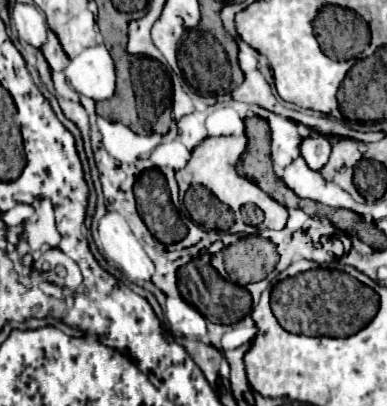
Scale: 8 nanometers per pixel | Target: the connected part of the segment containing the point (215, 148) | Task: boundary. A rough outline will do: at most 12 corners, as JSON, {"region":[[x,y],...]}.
{"region":[[246,136],[202,140],[176,172],[182,192],[208,188],[238,214],[254,204],[258,230],[282,230],[286,208],[238,176]]}

